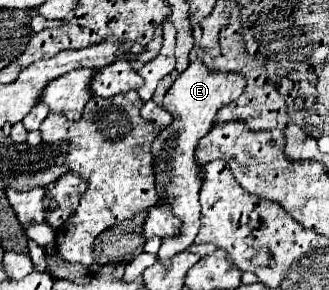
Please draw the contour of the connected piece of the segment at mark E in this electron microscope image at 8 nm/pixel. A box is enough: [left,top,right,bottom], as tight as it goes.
[152,58,246,266]

